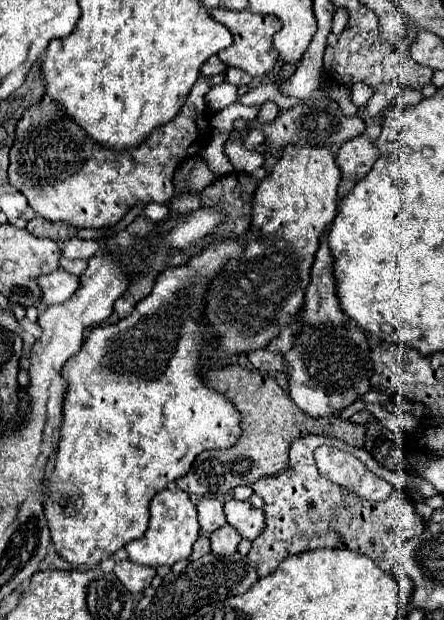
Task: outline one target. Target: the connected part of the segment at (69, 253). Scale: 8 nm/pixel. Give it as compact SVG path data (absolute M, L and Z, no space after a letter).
M71 237L61 243L61 255L67 259L91 259L99 249L97 241L87 241L79 237Z

